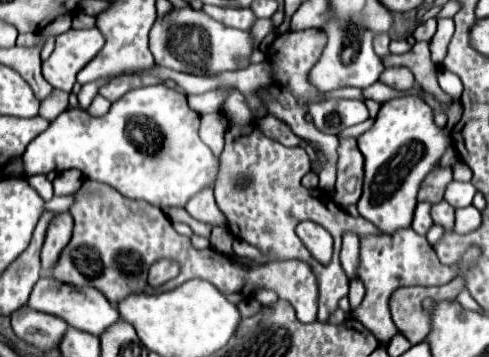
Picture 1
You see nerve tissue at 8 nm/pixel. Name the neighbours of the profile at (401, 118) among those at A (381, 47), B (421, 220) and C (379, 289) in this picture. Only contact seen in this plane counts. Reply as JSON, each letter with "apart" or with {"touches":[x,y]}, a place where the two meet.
{"A":"apart","B":{"touches":[413,214]},"C":{"touches":[396,231]}}

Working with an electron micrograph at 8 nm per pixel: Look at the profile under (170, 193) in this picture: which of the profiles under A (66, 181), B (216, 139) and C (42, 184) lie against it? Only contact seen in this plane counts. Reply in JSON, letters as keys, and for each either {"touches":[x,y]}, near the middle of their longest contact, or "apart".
{"A":{"touches":[73,168]},"B":{"touches":[203,141]},"C":{"touches":[35,174]}}

